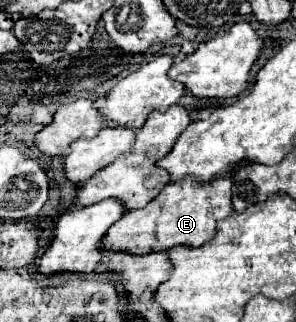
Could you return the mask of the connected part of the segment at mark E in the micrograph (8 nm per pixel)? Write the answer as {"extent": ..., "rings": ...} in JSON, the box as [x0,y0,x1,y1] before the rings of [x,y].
{"extent":[104,173,232,253],"rings":[[[230,173],[210,179],[208,183],[184,177],[182,181],[168,183],[158,197],[154,197],[146,207],[126,211],[120,221],[116,221],[104,241],[104,249],[130,251],[130,253],[150,253],[160,249],[170,249],[176,245],[200,247],[216,235],[218,221],[232,215],[232,181]]]}

